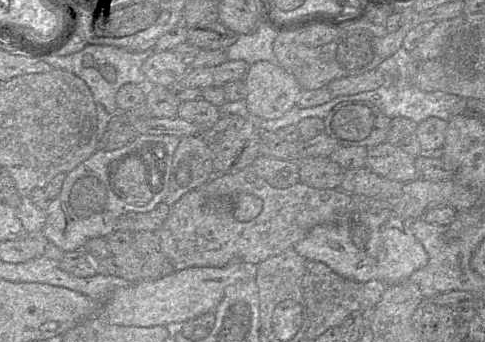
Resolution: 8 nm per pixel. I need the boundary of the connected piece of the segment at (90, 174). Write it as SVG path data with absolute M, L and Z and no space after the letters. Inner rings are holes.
M140 134L135 141L121 149L111 151L96 150L91 157L67 174L60 194L50 202L45 210L46 222L41 233L47 238L48 242L55 244L64 253L83 250L88 240L98 237L106 238L115 232L116 222L123 214L150 212L157 205L164 202L168 194L173 155L179 141L180 138L174 135L154 136ZM159 149L163 150L163 159L165 153L166 168L163 189L150 203L144 204L144 201L151 196L149 194L149 167L151 168L153 165L156 168L156 156Z

